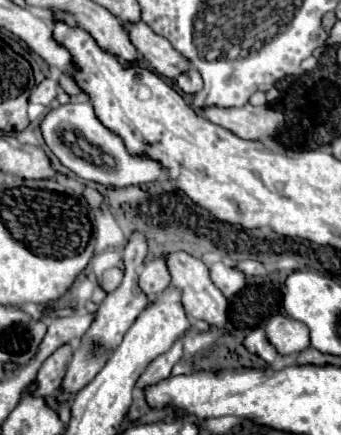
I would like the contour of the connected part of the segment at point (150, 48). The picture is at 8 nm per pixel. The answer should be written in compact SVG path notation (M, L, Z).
M125 22L123 26L129 34L131 44L137 48L141 62L147 68L155 70L165 78L177 78L179 74L189 70L189 62L185 60L185 56L181 56L169 44L169 40L157 36L145 22Z

